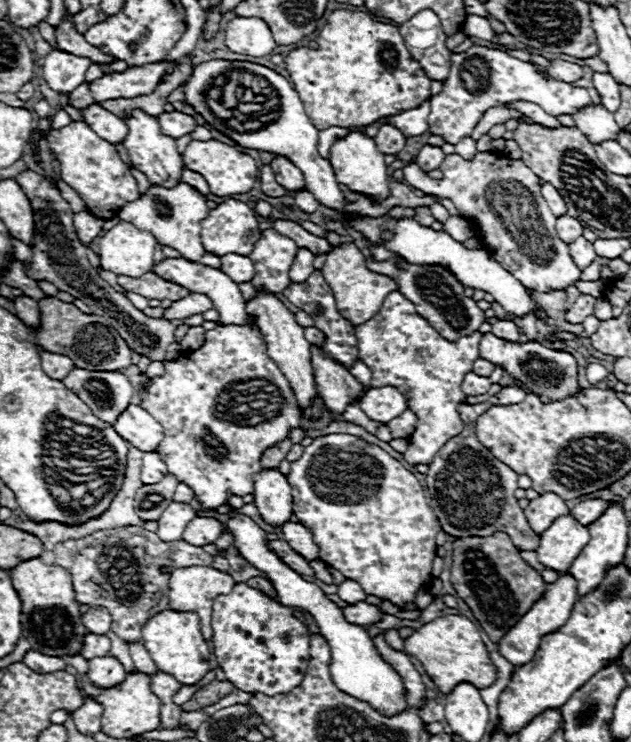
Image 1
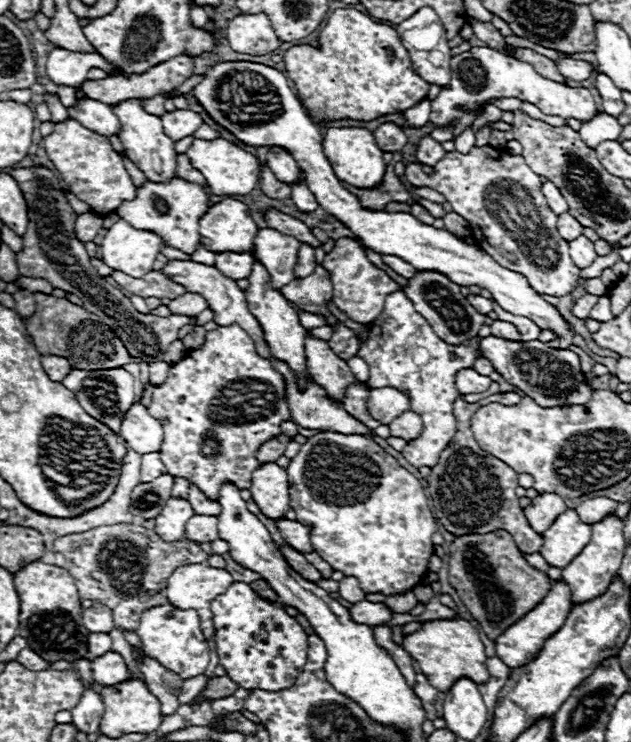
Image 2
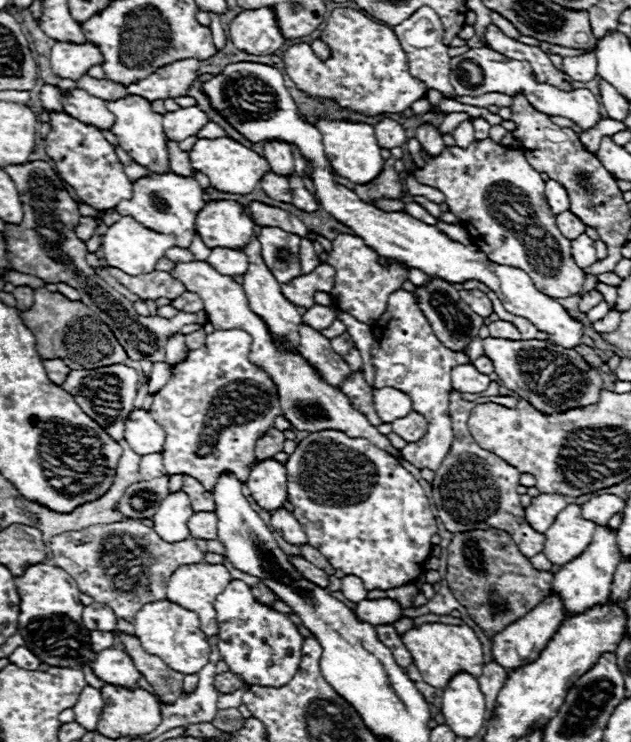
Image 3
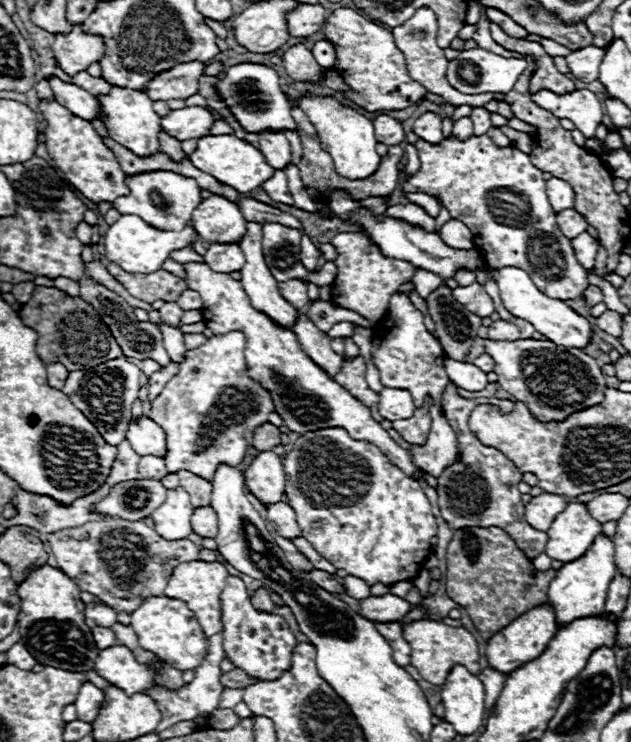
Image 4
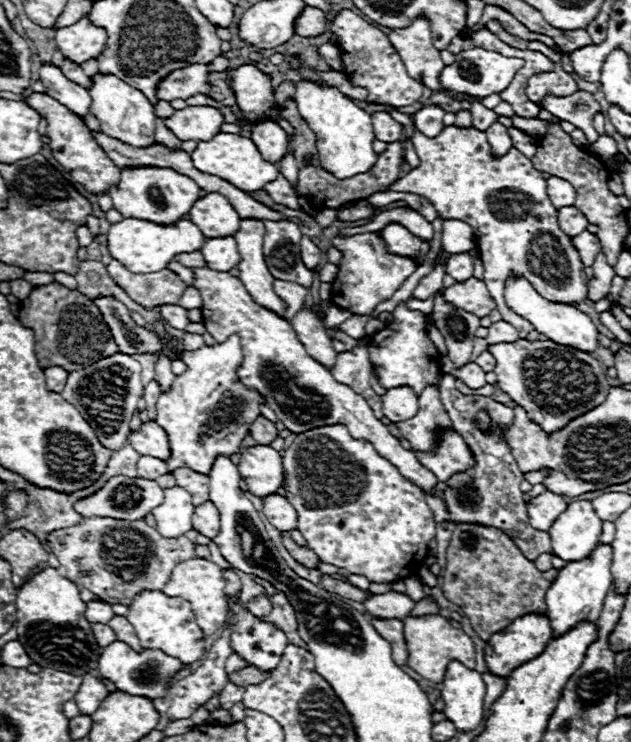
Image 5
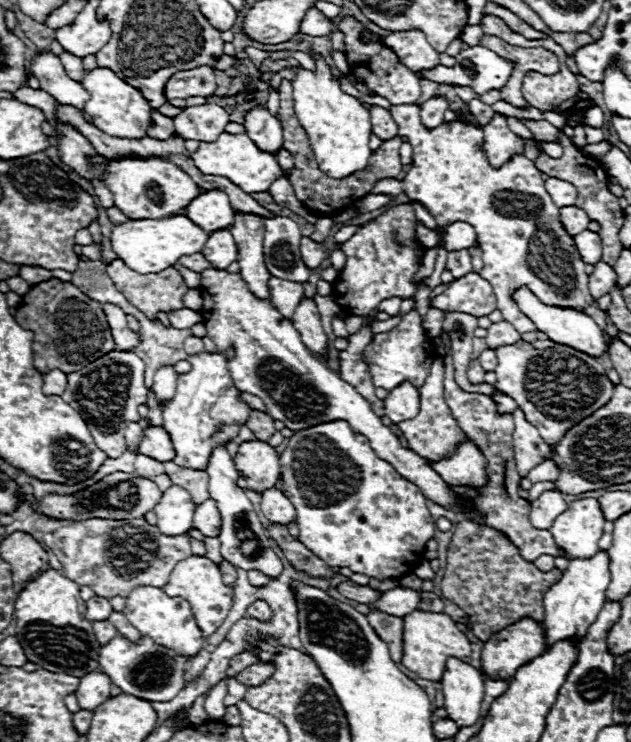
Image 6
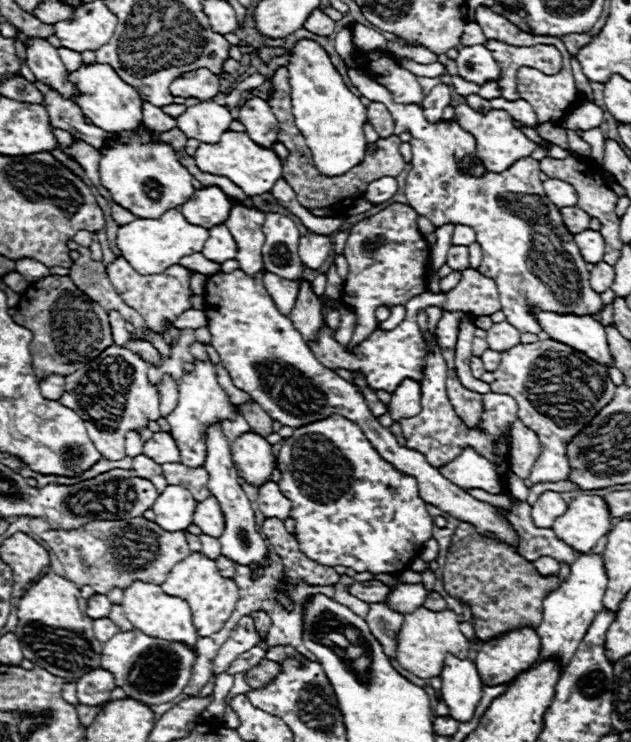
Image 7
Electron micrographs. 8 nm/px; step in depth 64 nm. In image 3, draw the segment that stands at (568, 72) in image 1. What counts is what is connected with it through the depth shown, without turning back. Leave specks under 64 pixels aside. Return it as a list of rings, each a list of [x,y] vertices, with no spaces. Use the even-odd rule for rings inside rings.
[[[588,50],[586,54],[580,56],[570,56],[564,58],[564,72],[578,82],[590,82],[596,78],[596,68],[598,68],[598,60],[596,60],[596,52]]]

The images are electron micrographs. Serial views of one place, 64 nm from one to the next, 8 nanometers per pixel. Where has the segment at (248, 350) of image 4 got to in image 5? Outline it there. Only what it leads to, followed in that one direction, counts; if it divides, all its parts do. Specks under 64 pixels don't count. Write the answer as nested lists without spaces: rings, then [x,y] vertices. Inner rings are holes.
[[[194,268],[196,276],[194,288],[202,296],[202,324],[212,334],[216,342],[228,340],[232,334],[238,334],[242,346],[242,362],[238,366],[238,380],[262,392],[266,404],[274,410],[278,420],[286,424],[286,428],[294,434],[306,432],[310,428],[326,426],[326,424],[346,424],[352,436],[362,440],[370,440],[380,456],[390,460],[406,480],[412,480],[422,488],[426,494],[438,494],[436,484],[438,478],[418,462],[412,450],[402,448],[400,440],[388,432],[368,406],[368,402],[356,394],[350,386],[338,382],[332,372],[316,362],[312,356],[306,354],[298,334],[294,332],[292,324],[280,318],[276,312],[256,304],[252,296],[246,292],[240,278],[230,276],[228,272],[218,272],[212,268]]]

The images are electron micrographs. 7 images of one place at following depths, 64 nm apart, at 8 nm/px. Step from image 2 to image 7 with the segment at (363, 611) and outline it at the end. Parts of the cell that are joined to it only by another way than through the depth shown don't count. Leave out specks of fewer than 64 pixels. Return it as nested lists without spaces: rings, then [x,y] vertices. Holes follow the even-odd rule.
[[[398,584],[394,592],[390,592],[386,602],[394,604],[398,612],[406,614],[406,612],[414,612],[414,608],[420,608],[426,598],[428,598],[428,590],[424,588],[424,584]]]

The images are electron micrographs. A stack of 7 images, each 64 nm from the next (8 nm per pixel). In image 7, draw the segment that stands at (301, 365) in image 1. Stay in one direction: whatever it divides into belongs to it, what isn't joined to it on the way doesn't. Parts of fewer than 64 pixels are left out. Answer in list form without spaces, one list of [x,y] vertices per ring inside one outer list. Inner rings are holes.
[[[232,202],[230,214],[224,224],[238,244],[236,260],[240,268],[244,272],[250,272],[250,276],[254,276],[254,272],[262,270],[264,212],[258,210],[256,206],[244,206],[240,202]]]

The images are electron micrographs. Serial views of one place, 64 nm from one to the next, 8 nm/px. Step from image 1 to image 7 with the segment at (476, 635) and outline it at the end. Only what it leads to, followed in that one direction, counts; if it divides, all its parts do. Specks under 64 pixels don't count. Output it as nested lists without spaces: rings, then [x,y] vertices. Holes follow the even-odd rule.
[[[422,606],[410,614],[404,614],[404,624],[402,630],[398,632],[398,642],[396,642],[396,660],[408,672],[420,678],[438,676],[438,672],[442,672],[442,660],[446,654],[454,652],[454,656],[468,656],[468,650],[470,650],[470,642],[460,632],[458,616],[452,610],[446,608],[434,612]]]

